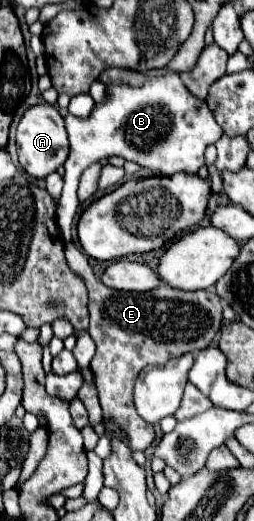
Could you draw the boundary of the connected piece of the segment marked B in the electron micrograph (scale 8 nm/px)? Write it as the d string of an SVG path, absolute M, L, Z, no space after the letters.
M177 72L147 76L141 86L131 86L121 80L109 82L105 100L95 104L87 118L67 114L65 128L69 132L71 150L65 162L65 186L57 208L57 224L65 244L72 241L71 229L77 200L75 192L79 186L79 176L87 166L111 156L121 156L125 160L137 162L143 168L157 170L163 176L175 172L195 174L205 164L205 148L221 138L221 128L213 120L207 102L193 96Z

